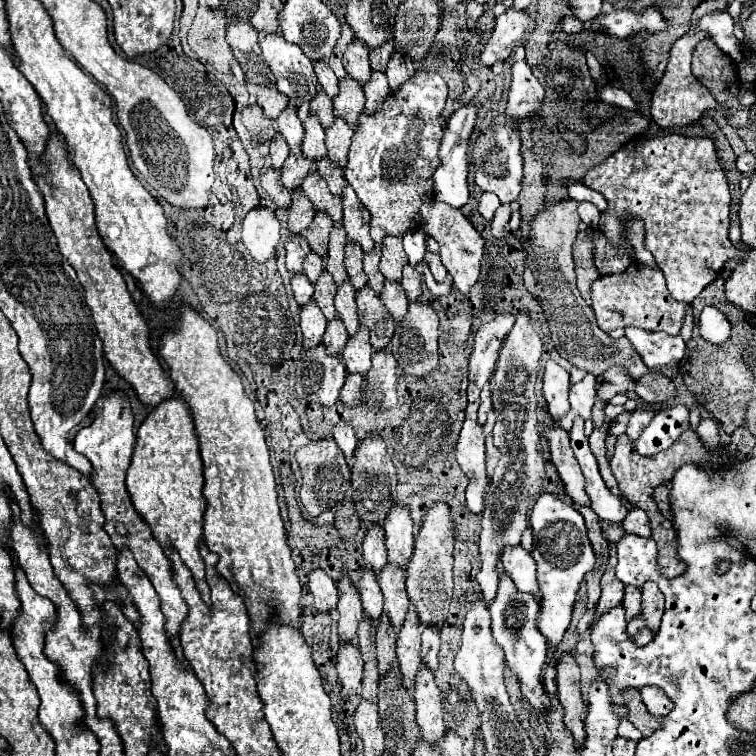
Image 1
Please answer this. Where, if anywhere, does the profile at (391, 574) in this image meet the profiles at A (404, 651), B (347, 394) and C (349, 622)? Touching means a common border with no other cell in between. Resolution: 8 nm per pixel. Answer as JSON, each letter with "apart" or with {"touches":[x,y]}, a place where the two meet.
{"A":{"touches":[404,619]},"B":"apart","C":"apart"}

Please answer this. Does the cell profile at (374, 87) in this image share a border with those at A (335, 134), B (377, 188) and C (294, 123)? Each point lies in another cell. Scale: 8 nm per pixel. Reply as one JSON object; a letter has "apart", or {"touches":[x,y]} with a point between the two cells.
{"A":"apart","B":{"touches":[380,106]},"C":"apart"}

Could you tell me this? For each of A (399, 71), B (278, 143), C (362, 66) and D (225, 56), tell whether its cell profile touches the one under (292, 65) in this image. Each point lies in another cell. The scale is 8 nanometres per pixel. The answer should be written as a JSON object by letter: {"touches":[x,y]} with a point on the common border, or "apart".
{"A":"apart","B":"apart","C":"apart","D":"apart"}

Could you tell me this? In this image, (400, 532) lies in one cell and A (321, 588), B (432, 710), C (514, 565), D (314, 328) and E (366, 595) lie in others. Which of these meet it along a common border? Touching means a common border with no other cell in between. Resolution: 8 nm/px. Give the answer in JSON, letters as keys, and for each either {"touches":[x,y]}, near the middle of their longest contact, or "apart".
{"A":"apart","B":"apart","C":"apart","D":"apart","E":"apart"}

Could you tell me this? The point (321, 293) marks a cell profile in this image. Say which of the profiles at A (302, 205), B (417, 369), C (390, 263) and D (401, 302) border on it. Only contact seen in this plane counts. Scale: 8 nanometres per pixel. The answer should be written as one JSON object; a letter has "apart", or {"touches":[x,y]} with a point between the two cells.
{"A":"apart","B":"apart","C":"apart","D":"apart"}

